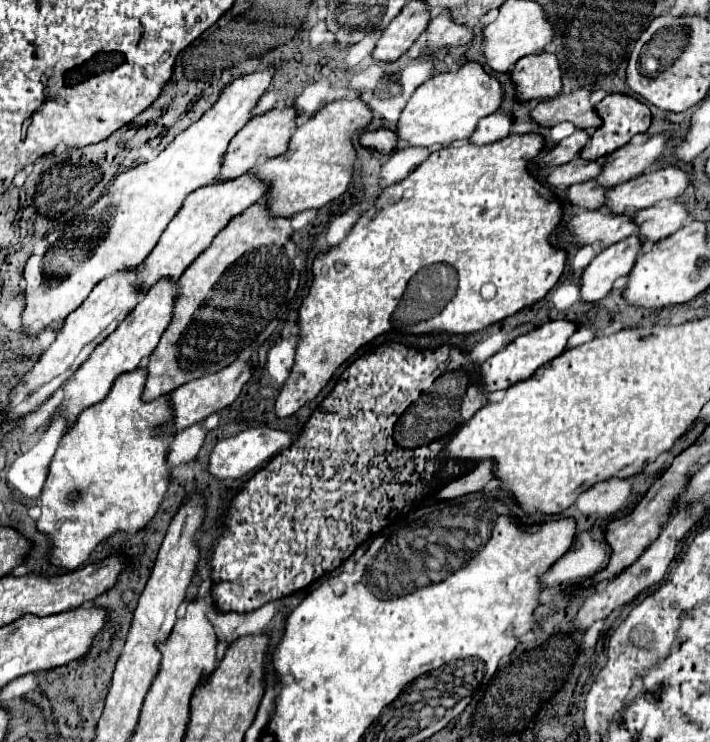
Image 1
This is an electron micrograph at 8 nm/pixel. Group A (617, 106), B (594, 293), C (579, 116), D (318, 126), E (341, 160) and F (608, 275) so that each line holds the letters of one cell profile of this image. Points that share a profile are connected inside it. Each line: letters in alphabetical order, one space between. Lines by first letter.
A
B F
C
D E

